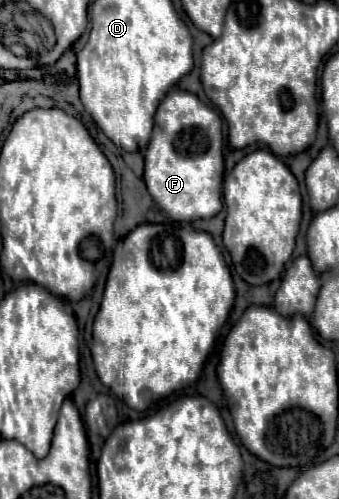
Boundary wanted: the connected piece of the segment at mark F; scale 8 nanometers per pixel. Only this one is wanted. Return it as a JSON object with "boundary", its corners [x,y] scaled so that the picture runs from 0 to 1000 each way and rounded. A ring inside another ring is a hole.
{"boundary":[[[504,180],[469,208],[457,228],[457,257],[445,285],[428,305],[428,349],[422,361],[445,397],[475,421],[516,445],[569,445],[587,437],[622,437],[652,425],[652,377],[658,377],[658,265],[652,232],[611,216],[575,188],[546,180]]]}

